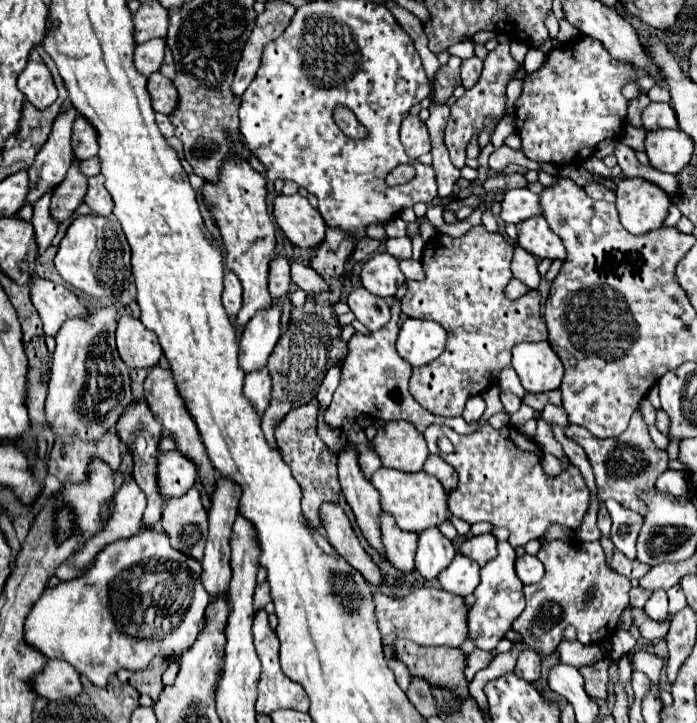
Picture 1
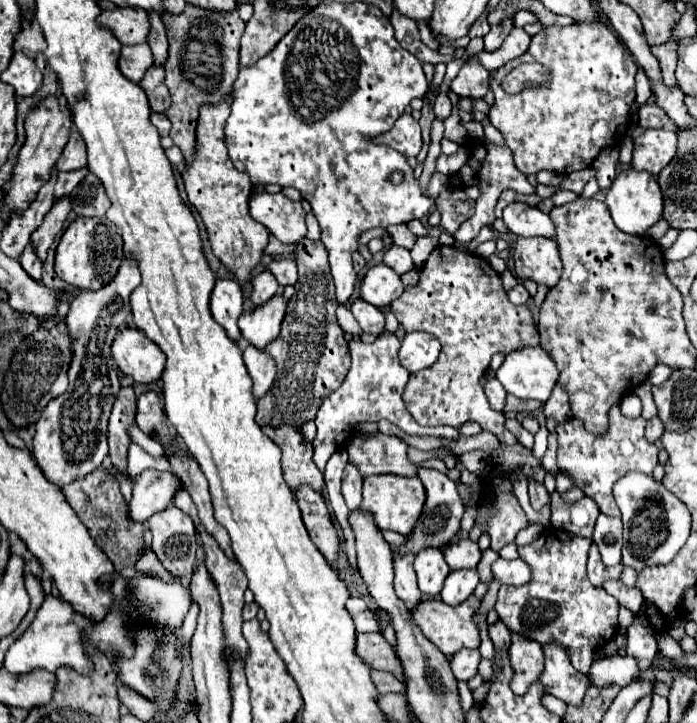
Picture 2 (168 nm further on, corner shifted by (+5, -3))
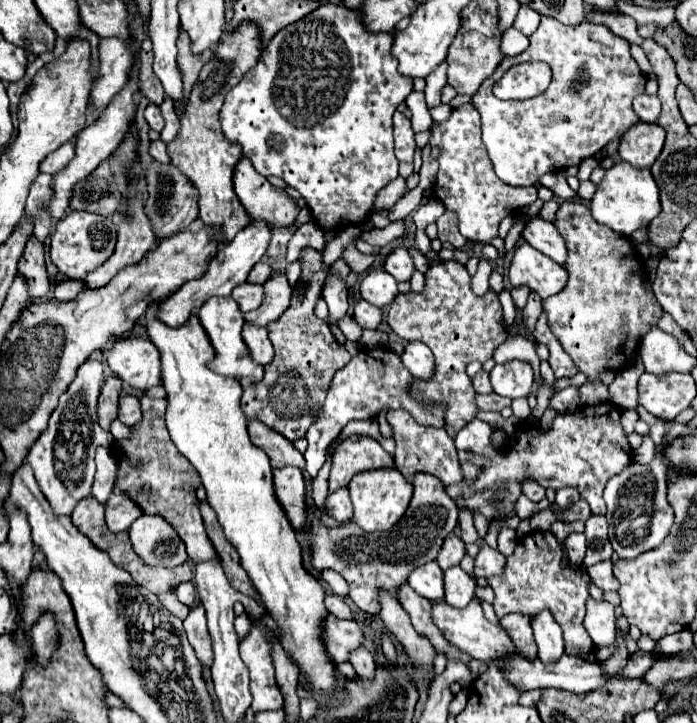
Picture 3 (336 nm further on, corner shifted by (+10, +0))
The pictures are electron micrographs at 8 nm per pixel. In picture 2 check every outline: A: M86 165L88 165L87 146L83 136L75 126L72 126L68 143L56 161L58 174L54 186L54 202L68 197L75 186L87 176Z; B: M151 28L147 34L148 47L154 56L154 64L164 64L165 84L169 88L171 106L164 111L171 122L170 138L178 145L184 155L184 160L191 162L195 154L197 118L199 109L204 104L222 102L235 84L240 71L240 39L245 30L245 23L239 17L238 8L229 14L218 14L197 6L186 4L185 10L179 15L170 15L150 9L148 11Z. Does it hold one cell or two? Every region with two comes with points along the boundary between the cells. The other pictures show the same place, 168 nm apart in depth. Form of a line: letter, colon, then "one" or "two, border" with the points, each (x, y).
A: two, border (85, 168), (71, 171), (58, 172)
B: two, border (161, 13), (167, 37), (167, 55), (164, 63)

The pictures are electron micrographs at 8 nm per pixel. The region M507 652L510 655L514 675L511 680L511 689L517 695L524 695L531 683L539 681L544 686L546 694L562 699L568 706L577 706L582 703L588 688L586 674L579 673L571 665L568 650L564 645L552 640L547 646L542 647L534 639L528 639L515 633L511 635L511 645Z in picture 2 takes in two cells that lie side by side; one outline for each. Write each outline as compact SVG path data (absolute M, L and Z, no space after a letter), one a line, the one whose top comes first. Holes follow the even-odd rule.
M512 633L507 652L514 670L511 689L517 695L524 695L544 671L544 648L534 639Z
M552 640L543 648L544 671L538 681L544 686L546 694L562 699L568 706L580 705L588 688L586 674L579 673L571 665L564 645Z

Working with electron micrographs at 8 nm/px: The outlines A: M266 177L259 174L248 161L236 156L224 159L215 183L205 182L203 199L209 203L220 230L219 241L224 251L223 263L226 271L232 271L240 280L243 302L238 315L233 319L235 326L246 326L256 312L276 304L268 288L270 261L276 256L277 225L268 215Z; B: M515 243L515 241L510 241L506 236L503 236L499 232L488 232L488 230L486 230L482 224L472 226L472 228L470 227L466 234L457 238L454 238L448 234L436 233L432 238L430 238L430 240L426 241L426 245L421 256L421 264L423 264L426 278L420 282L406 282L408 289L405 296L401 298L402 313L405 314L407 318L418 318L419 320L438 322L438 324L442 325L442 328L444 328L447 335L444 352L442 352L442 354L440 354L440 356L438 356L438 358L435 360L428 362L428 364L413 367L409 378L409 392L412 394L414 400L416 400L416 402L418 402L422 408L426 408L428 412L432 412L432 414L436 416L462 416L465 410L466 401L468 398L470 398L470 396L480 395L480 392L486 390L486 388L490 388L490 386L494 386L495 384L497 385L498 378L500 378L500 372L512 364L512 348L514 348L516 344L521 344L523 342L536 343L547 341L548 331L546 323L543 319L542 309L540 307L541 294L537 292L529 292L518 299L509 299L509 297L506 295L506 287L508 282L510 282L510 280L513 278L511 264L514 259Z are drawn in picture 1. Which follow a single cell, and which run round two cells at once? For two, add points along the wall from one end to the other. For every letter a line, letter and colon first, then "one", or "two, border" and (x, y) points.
A: one
B: one

